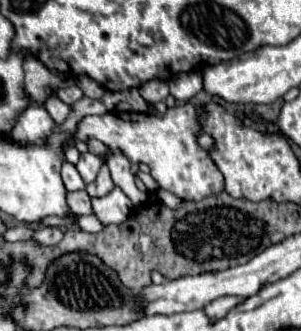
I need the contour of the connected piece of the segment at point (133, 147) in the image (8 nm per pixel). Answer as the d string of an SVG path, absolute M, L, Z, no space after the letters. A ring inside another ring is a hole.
M184 103L168 109L162 117L152 113L104 113L104 115L86 115L78 121L76 131L68 135L62 143L62 149L74 145L74 141L88 141L90 137L100 139L108 149L120 149L132 163L146 163L152 171L152 177L158 181L160 189L172 191L184 201L200 201L200 197L216 195L224 189L224 179L220 171L208 157L208 153L196 143L196 131L200 123L196 119L196 107Z

